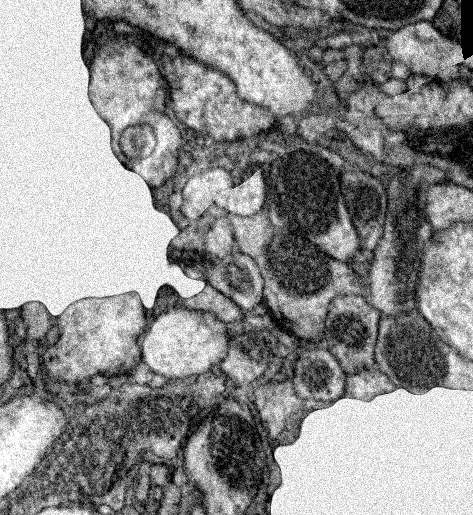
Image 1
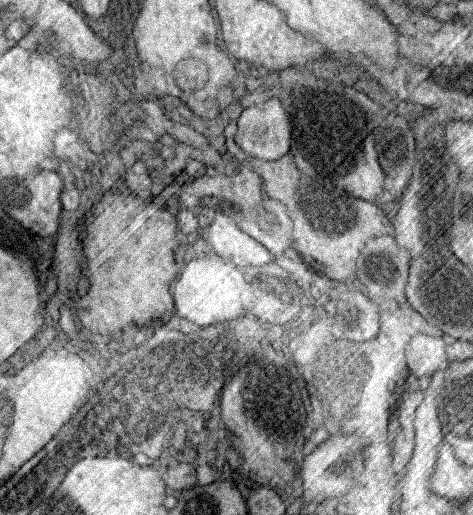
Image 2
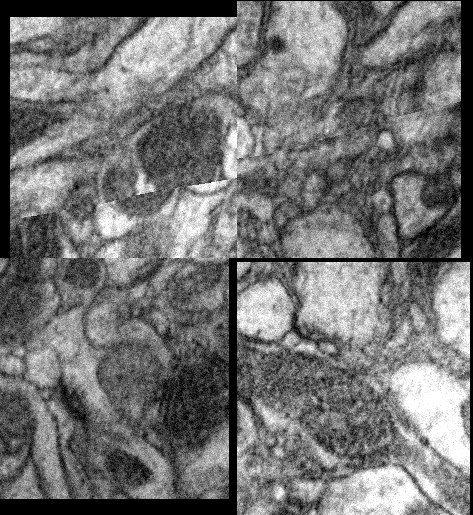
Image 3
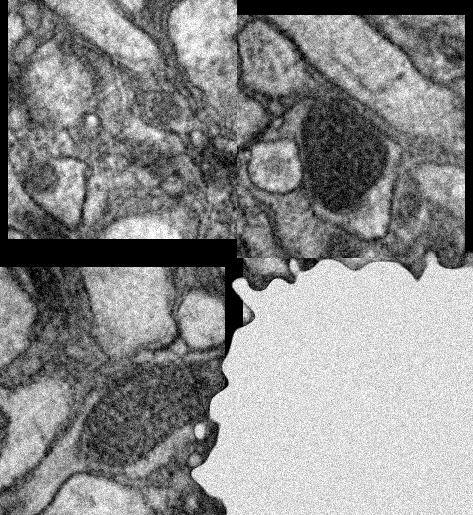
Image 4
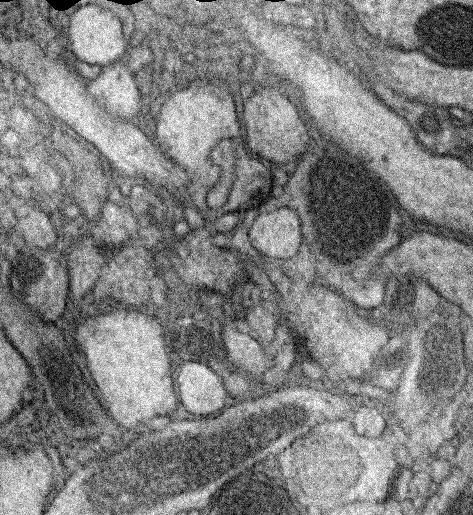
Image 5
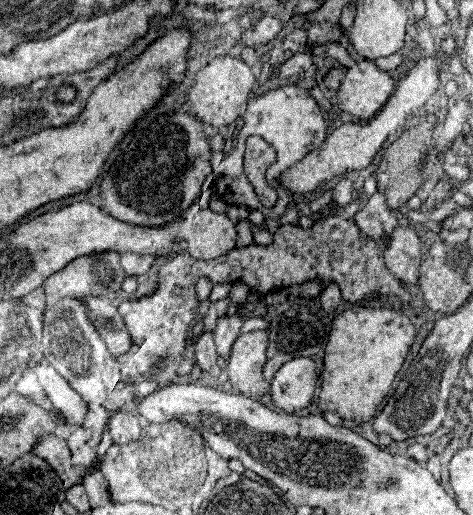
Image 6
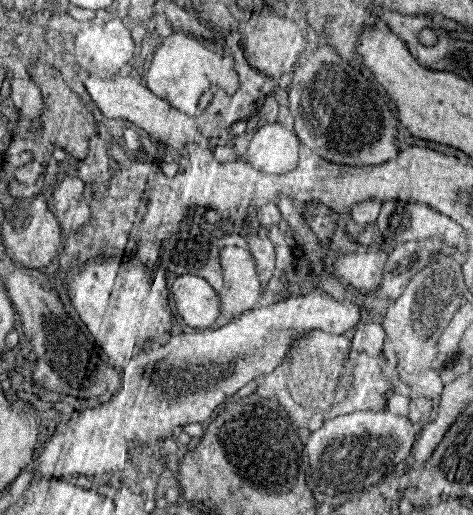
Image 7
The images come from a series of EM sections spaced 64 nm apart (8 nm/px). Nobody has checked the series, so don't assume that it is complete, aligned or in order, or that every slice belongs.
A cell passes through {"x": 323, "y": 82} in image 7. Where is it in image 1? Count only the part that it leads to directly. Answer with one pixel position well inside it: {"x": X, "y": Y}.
{"x": 305, "y": 182}

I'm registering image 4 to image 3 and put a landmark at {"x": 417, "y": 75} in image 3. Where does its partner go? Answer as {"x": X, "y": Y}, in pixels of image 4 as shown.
{"x": 99, "y": 69}

